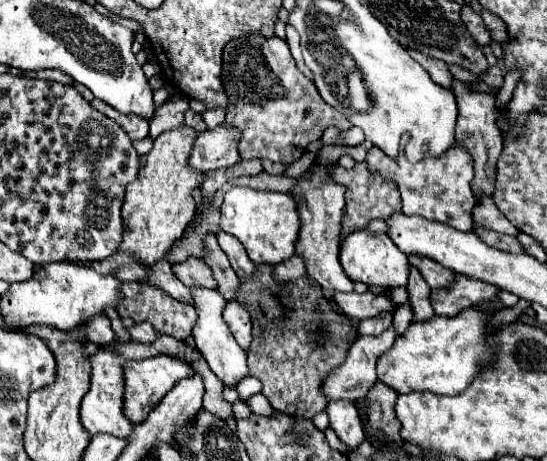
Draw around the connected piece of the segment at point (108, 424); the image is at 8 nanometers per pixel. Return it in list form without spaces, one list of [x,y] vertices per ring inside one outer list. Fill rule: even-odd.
[[[160,335],[160,339],[156,343],[144,345],[144,343],[114,343],[116,351],[108,351],[108,349],[100,349],[96,355],[90,357],[92,363],[92,387],[90,391],[84,395],[82,399],[82,407],[80,407],[80,423],[82,427],[88,429],[90,435],[98,435],[98,433],[110,433],[116,435],[120,439],[126,439],[132,431],[132,423],[124,417],[122,413],[122,405],[124,405],[124,379],[120,377],[122,371],[122,363],[126,359],[142,359],[142,357],[154,357],[158,353],[168,353],[168,355],[180,355],[186,359],[198,359],[200,351],[196,347],[188,347],[184,341],[176,341],[174,337],[168,335]]]

